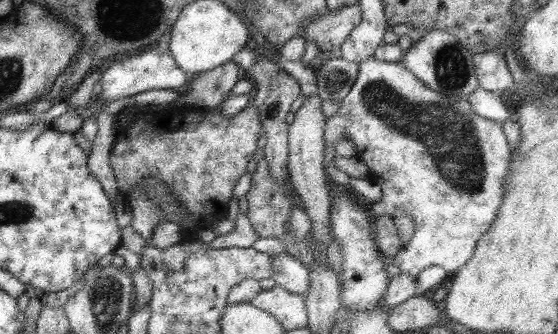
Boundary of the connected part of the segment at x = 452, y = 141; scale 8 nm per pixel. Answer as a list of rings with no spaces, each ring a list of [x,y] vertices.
[[[368,57],[358,65],[357,78],[353,86],[338,102],[339,105],[335,113],[325,120],[323,128],[324,145],[331,144],[331,147],[333,147],[338,139],[351,141],[353,149],[355,149],[354,156],[359,158],[359,161],[362,161],[369,170],[371,176],[369,180],[379,184],[381,197],[379,201],[367,205],[369,217],[371,220],[377,216],[383,216],[383,214],[392,217],[393,212],[401,210],[407,212],[411,216],[411,220],[413,220],[414,232],[409,243],[392,257],[392,263],[399,268],[399,273],[416,278],[417,274],[421,273],[423,269],[433,266],[440,267],[447,273],[457,271],[471,257],[477,240],[489,229],[489,225],[493,223],[495,215],[497,215],[496,209],[501,205],[506,182],[504,179],[508,175],[510,160],[509,144],[505,134],[502,132],[502,125],[477,117],[471,111],[469,102],[465,98],[451,99],[446,95],[431,91],[409,73],[401,63],[385,63],[384,61],[377,61],[374,57]]]

